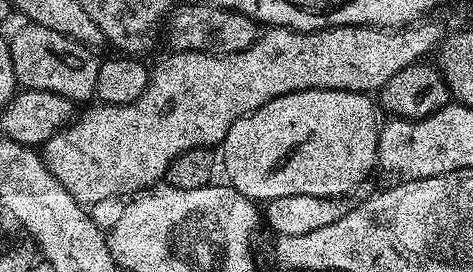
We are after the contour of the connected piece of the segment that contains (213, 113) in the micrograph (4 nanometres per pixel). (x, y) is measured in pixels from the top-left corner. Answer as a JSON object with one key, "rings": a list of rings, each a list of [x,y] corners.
{"rings":[[[418,20],[410,22],[407,26],[398,26],[396,28],[382,28],[380,26],[330,26],[328,30],[269,28],[258,37],[255,44],[251,44],[243,52],[235,52],[234,54],[202,54],[199,50],[186,50],[184,52],[170,53],[170,58],[165,58],[157,67],[155,65],[152,67],[149,83],[147,84],[147,92],[143,92],[143,96],[139,96],[139,100],[135,100],[126,106],[90,105],[88,108],[85,108],[90,108],[90,110],[85,110],[82,114],[80,111],[64,130],[59,131],[58,134],[51,136],[45,141],[43,147],[45,163],[49,171],[55,176],[55,180],[59,180],[59,184],[63,184],[63,188],[67,188],[67,192],[71,192],[71,196],[75,201],[82,204],[105,202],[108,198],[115,197],[121,189],[139,190],[137,192],[148,191],[150,188],[156,187],[164,179],[167,168],[171,164],[171,160],[175,160],[175,156],[200,146],[206,148],[220,147],[225,141],[231,124],[235,124],[235,120],[255,112],[260,106],[275,100],[279,96],[290,94],[291,92],[299,92],[300,90],[350,90],[356,94],[369,94],[370,92],[380,91],[381,87],[387,84],[387,80],[391,80],[391,76],[395,76],[395,72],[399,72],[403,68],[413,66],[417,62],[422,61],[426,56],[432,55],[437,47],[441,45],[441,40],[447,33],[446,27],[441,27],[437,22],[425,21],[429,20]]]}

